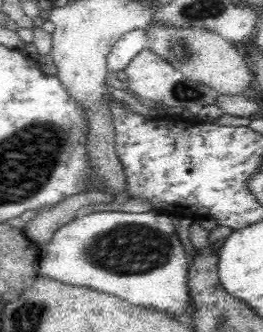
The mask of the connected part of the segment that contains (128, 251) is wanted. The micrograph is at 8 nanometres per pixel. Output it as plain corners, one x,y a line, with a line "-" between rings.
93,213
71,220
61,227
53,241
39,245
40,262
35,272
63,283
85,286
107,295
117,296
131,305
166,312
168,315
188,314
187,282
189,267
187,256
169,215
162,213

